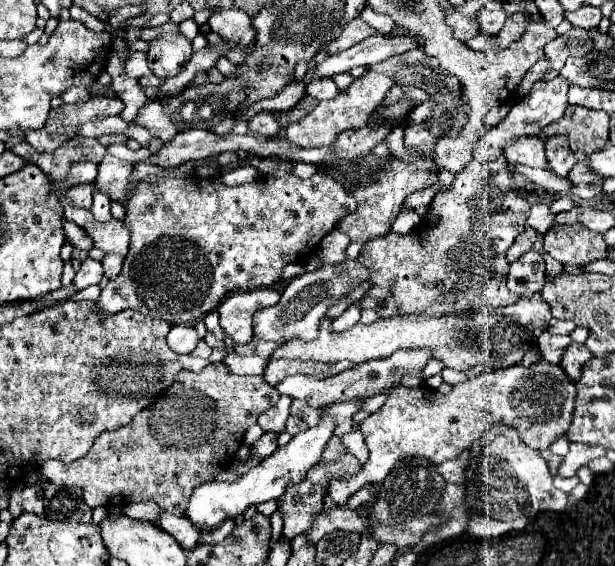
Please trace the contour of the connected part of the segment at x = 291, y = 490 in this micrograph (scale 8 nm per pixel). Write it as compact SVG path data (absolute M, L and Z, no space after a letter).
M304 479L298 485L288 485L284 497L278 499L278 503L282 507L284 517L282 535L286 539L292 539L296 535L308 533L314 515L318 515L324 509L324 489Z

